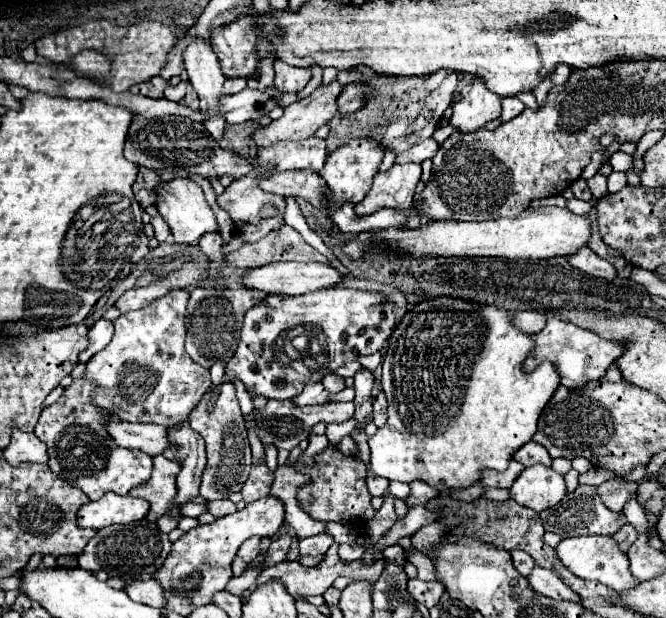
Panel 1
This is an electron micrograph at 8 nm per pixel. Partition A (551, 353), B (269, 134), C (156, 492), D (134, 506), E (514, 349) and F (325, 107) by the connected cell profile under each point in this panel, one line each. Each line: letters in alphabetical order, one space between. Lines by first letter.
A
B F
C
D
E

